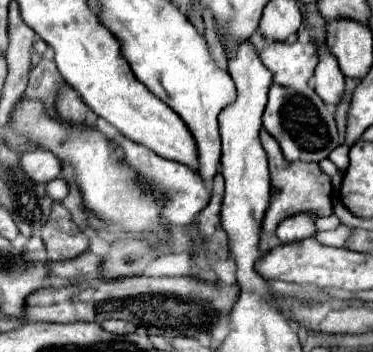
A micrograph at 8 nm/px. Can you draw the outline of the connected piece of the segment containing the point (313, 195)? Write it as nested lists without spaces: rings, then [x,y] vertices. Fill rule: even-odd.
[[[260,130],[260,140],[268,154],[270,176],[272,176],[272,202],[264,216],[262,228],[266,232],[274,232],[284,218],[290,218],[300,212],[316,212],[318,216],[332,214],[332,182],[320,170],[320,166],[316,162],[288,162],[280,152],[278,142],[266,130]]]

